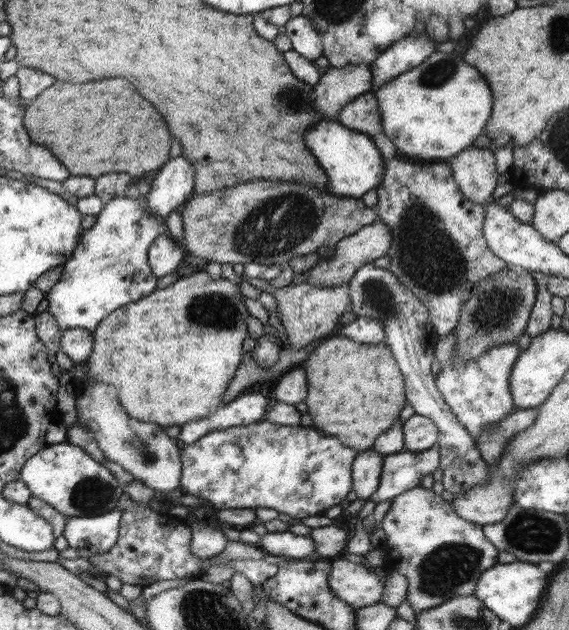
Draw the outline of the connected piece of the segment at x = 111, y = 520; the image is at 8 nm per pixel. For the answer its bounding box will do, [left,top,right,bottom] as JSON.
[63,509,121,558]

